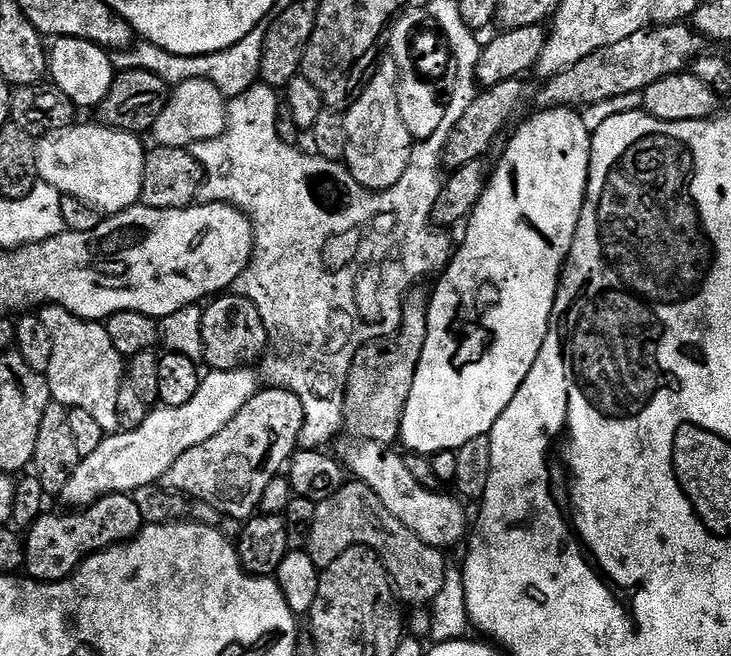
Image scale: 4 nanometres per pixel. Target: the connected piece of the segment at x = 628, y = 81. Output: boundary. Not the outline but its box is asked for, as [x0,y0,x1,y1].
[536,23,705,110]

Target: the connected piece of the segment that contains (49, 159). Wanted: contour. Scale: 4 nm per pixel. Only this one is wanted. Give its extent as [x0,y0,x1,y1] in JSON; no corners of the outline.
[36,122,146,217]

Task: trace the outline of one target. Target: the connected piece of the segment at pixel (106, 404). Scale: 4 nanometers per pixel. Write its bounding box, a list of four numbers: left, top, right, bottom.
[39,304,126,434]

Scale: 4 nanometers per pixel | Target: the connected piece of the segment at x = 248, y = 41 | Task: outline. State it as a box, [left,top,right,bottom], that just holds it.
[111,31,263,98]

